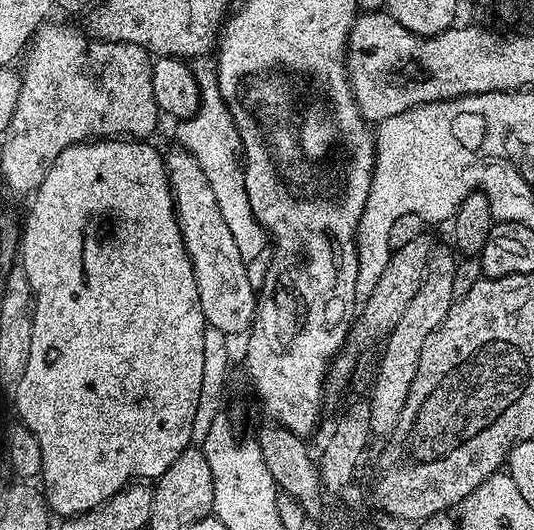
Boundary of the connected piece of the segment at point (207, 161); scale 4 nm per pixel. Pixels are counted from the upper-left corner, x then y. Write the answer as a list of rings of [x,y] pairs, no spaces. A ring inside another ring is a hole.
[[[198,58],[192,64],[200,93],[200,107],[188,121],[190,136],[183,138],[181,147],[192,158],[196,158],[200,170],[204,172],[204,178],[208,178],[208,186],[212,186],[212,194],[216,194],[220,214],[224,214],[224,223],[232,233],[236,250],[240,250],[242,259],[248,262],[267,251],[265,248],[266,244],[268,248],[268,237],[252,214],[242,173],[244,167],[242,146],[234,130],[234,121],[230,118],[230,109],[222,103],[217,79],[210,77],[209,80],[206,77],[206,63],[205,59]]]

